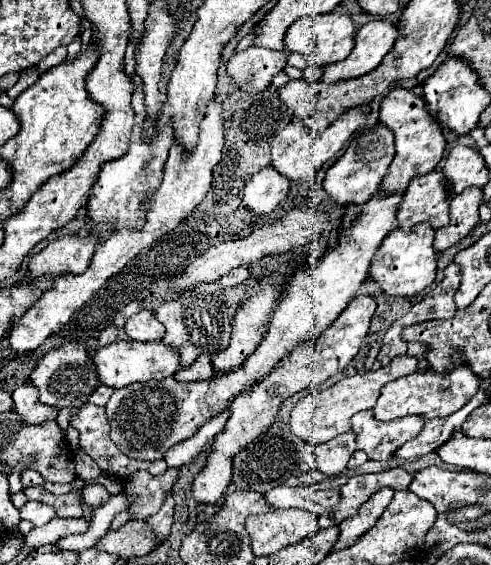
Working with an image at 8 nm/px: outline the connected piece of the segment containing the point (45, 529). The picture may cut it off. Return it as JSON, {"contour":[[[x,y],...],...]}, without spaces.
{"contour":[[[54,518],[40,528],[32,528],[24,536],[24,546],[40,548],[46,544],[56,544],[64,536],[86,532],[88,526],[90,526],[90,520],[86,518]]]}

